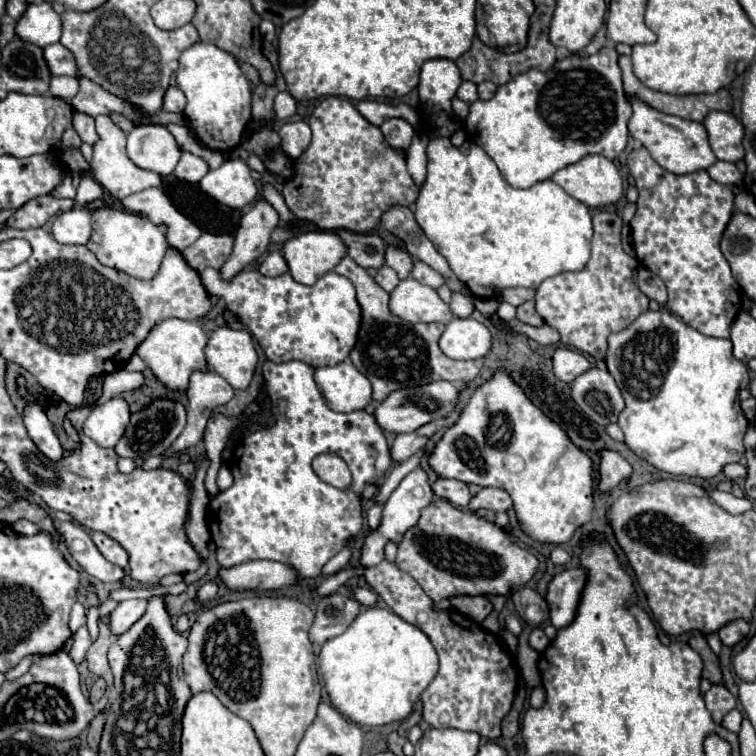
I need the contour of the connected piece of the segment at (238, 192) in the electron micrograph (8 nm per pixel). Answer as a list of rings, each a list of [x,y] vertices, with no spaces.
[[[228,159],[218,169],[208,171],[200,181],[200,187],[218,203],[232,209],[242,209],[256,199],[256,185],[250,177],[250,169],[242,159]]]

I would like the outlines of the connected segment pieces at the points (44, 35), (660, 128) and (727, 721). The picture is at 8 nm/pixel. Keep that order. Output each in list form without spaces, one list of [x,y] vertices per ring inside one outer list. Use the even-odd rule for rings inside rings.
[[[32,3],[16,23],[16,35],[24,41],[46,47],[60,41],[62,21],[50,3]]]
[[[628,97],[628,99],[634,109],[632,119],[628,121],[630,135],[634,139],[638,139],[650,151],[652,159],[660,167],[664,167],[666,171],[670,171],[674,175],[688,175],[688,173],[694,173],[700,169],[708,169],[712,163],[716,163],[716,155],[712,153],[712,149],[708,145],[708,135],[706,135],[706,129],[702,123],[660,113],[634,97]]]
[[[738,709],[730,711],[730,713],[724,717],[722,725],[724,725],[728,731],[734,731],[734,733],[738,733],[738,731],[740,731],[740,725],[742,725],[742,713],[740,713]]]

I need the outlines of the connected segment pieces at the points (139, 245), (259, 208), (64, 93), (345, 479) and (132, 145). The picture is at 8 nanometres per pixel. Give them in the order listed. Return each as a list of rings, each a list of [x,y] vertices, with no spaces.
[[[102,207],[102,209],[92,211],[92,237],[86,243],[86,247],[106,267],[112,267],[136,279],[154,279],[170,247],[166,241],[166,231],[168,229],[164,225],[154,225],[144,215],[136,215],[130,211],[118,211],[112,207]]]
[[[266,201],[254,203],[250,211],[244,213],[236,233],[234,251],[230,259],[224,263],[224,267],[220,269],[222,279],[232,279],[236,273],[242,271],[242,267],[246,267],[248,263],[256,261],[266,253],[270,235],[278,225],[278,221],[280,221],[278,213]]]
[[[54,77],[50,83],[50,95],[70,101],[78,91],[78,81],[74,77]]]
[[[326,453],[326,455],[318,455],[312,463],[316,475],[326,481],[328,485],[332,487],[338,487],[338,489],[346,490],[351,485],[352,476],[346,463],[338,457],[338,455],[332,455],[332,453]]]
[[[136,125],[128,133],[128,157],[142,169],[170,175],[180,161],[180,147],[164,125]]]

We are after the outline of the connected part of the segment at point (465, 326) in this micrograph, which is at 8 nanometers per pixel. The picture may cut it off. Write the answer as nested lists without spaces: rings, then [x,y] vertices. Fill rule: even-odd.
[[[454,317],[440,337],[440,349],[450,359],[480,359],[490,351],[490,345],[488,327],[472,317]]]

